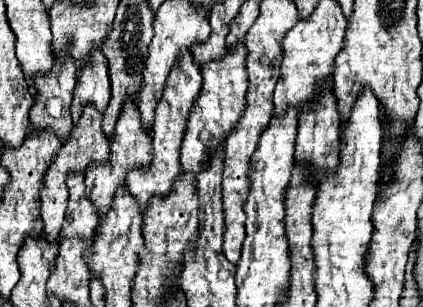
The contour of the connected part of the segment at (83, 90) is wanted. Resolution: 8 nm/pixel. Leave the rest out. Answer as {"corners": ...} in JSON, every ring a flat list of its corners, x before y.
{"corners":[[96,50,96,66,92,70,82,70,78,76,78,84,74,90,72,102,72,118,80,120,86,106,94,106,98,112,104,112,110,100,110,76,108,76,108,60,102,52]]}

